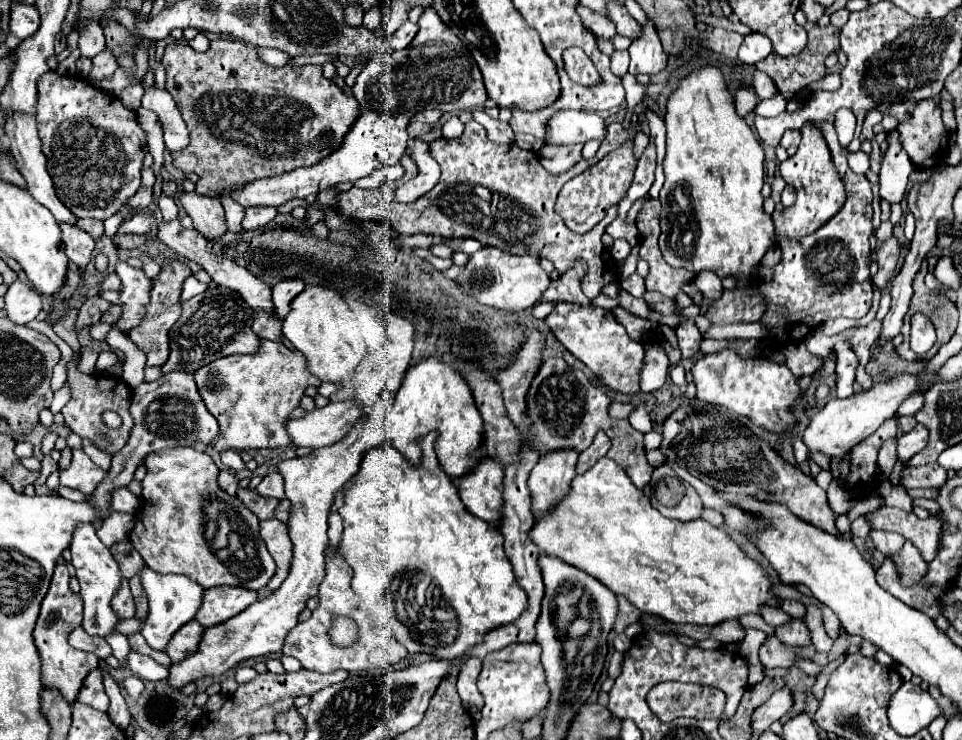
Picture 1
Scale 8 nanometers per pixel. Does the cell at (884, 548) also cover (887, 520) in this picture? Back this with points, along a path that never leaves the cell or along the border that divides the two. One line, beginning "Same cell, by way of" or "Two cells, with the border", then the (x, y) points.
Two cells, with the border (872, 531), (882, 530), (897, 533), (901, 536), (904, 536), (906, 540)

